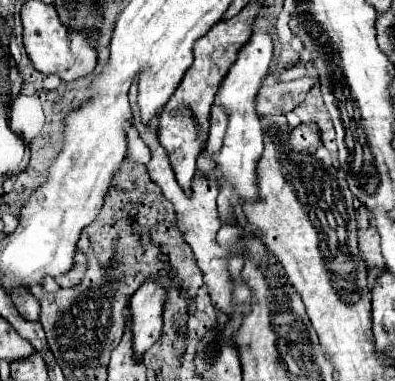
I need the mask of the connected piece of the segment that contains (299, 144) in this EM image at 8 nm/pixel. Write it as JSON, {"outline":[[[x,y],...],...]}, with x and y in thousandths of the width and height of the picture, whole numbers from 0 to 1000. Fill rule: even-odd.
{"outline":[[[757,325],[742,346],[737,346],[737,383],[757,399],[782,399],[797,404],[803,383],[813,373],[813,352],[808,341],[797,341],[787,325]]]}

